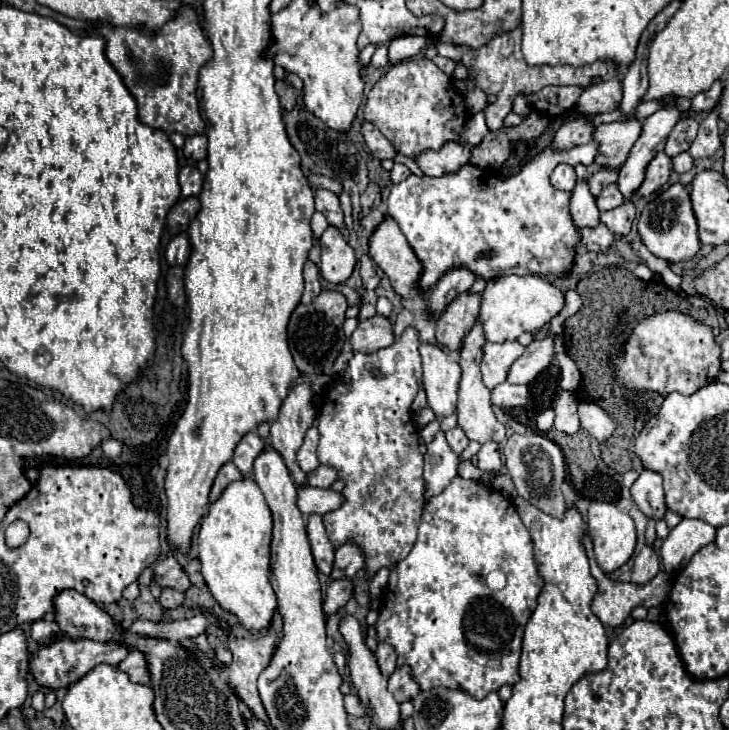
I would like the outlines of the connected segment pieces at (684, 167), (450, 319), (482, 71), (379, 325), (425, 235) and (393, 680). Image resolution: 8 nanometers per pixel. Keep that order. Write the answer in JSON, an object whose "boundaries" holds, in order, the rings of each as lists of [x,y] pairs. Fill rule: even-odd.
{"boundaries":[[[[682,153],[682,155],[674,157],[672,163],[674,163],[674,171],[676,173],[686,173],[686,171],[692,169],[692,157],[688,153]]],[[[464,291],[454,297],[450,305],[442,311],[436,323],[436,339],[440,345],[448,347],[450,351],[458,351],[466,331],[474,325],[482,303],[482,293]]],[[[522,27],[500,33],[500,35],[492,37],[486,45],[482,45],[478,49],[472,49],[468,45],[438,43],[438,55],[466,65],[468,73],[470,73],[470,83],[480,87],[482,91],[486,91],[486,95],[492,99],[486,105],[486,125],[488,125],[490,131],[498,131],[504,125],[504,119],[506,119],[506,115],[510,113],[510,107],[512,107],[512,97],[518,95],[518,93],[524,93],[524,95],[538,93],[540,89],[548,87],[548,85],[556,85],[556,87],[576,85],[576,87],[586,89],[586,87],[592,85],[592,81],[596,77],[604,79],[606,73],[608,73],[608,63],[606,61],[594,61],[590,65],[580,65],[580,67],[574,67],[574,65],[556,65],[556,67],[540,65],[540,67],[532,67],[522,57],[520,41],[522,41]]],[[[374,315],[370,319],[360,321],[350,337],[352,349],[366,355],[390,347],[392,343],[394,343],[394,329],[390,319],[384,315]]],[[[590,141],[586,145],[576,145],[568,151],[546,147],[544,151],[530,157],[530,161],[512,177],[498,177],[480,167],[466,165],[454,175],[444,175],[442,179],[434,177],[416,177],[410,175],[406,181],[394,185],[388,197],[388,213],[398,223],[400,231],[408,239],[416,257],[422,261],[424,271],[420,275],[420,287],[424,291],[432,289],[434,283],[444,275],[452,265],[470,267],[480,279],[494,279],[502,275],[546,275],[546,273],[568,273],[574,261],[574,247],[578,243],[578,229],[570,219],[570,193],[558,191],[550,185],[548,177],[554,167],[560,163],[572,166],[590,165],[598,155],[598,143]]],[[[408,665],[396,667],[396,671],[390,675],[388,691],[396,697],[398,703],[402,703],[402,701],[412,699],[414,695],[418,695],[420,685],[412,679],[412,673],[410,673],[410,667]]]]}

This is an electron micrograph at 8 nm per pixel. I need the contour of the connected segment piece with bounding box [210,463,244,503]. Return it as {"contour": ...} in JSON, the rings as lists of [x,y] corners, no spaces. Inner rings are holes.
{"contour":[[[226,463],[226,465],[218,471],[218,477],[216,477],[214,485],[212,485],[212,491],[210,491],[210,503],[214,503],[230,483],[240,481],[240,479],[244,479],[244,475],[234,467],[234,463]]]}

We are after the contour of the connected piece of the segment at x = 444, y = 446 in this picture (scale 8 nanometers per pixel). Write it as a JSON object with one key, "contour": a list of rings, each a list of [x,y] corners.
{"contour":[[[456,411],[448,417],[442,419],[442,429],[434,437],[434,441],[428,445],[426,455],[424,455],[424,481],[426,481],[426,491],[424,491],[424,501],[428,503],[434,495],[442,493],[448,483],[456,477],[456,465],[458,465],[458,455],[450,451],[450,445],[444,439],[444,433],[456,425]]]}

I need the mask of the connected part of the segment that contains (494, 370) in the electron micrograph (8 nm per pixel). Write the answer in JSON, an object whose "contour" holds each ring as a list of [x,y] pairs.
{"contour":[[[518,341],[504,343],[486,343],[482,359],[482,379],[488,389],[504,383],[512,363],[524,353],[524,347]]]}

